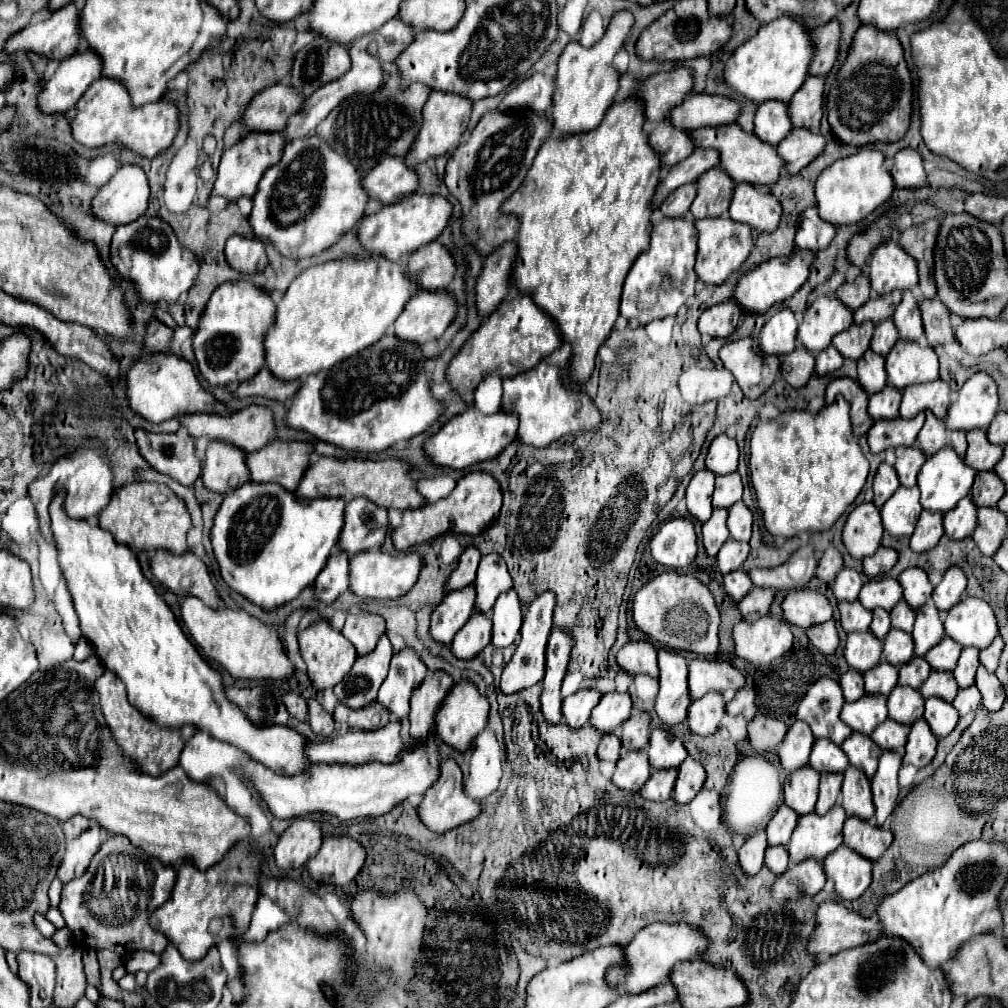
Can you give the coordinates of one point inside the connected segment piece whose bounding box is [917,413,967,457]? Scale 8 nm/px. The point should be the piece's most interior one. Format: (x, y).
(933, 436)

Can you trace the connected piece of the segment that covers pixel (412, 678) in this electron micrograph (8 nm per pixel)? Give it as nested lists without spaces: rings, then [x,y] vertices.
[[[403,649],[391,659],[391,669],[379,689],[377,703],[381,703],[393,719],[407,719],[409,699],[413,691],[423,683],[425,675],[427,669],[417,653],[409,653],[409,649]]]

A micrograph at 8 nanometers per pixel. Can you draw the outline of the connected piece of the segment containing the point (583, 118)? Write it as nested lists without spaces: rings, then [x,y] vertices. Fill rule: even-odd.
[[[621,11],[613,17],[609,29],[605,31],[605,37],[597,45],[583,47],[581,43],[571,41],[565,47],[557,63],[555,91],[553,91],[551,111],[549,111],[553,137],[585,133],[595,129],[601,123],[605,111],[609,109],[609,105],[613,103],[619,91],[619,73],[611,67],[611,61],[617,55],[617,51],[623,47],[631,25],[633,25],[633,15],[629,11]]]

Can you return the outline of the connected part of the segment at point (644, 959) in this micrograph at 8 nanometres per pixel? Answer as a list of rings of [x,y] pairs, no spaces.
[[[651,923],[623,947],[623,965],[609,967],[605,981],[609,987],[615,987],[621,993],[629,995],[649,991],[659,983],[665,983],[665,973],[669,973],[673,963],[697,957],[703,951],[703,945],[705,937],[699,933],[699,929],[691,929],[687,923]]]

